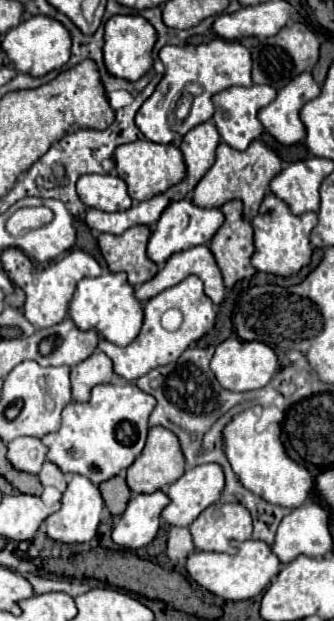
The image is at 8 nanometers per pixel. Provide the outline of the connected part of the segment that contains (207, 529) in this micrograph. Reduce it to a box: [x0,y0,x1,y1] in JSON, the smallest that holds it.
[190,502,252,552]

